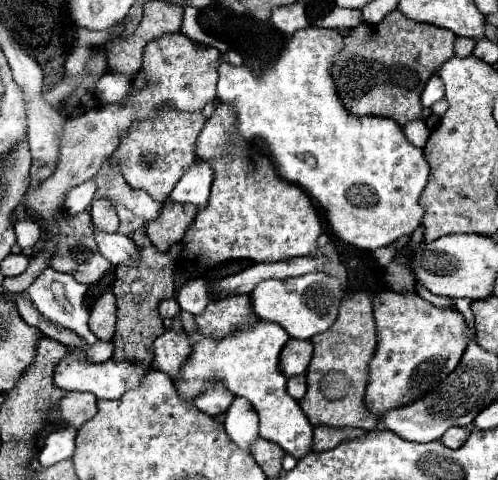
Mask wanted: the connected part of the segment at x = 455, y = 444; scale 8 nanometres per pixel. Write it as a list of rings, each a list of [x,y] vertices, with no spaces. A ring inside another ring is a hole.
[[[450,428],[450,430],[446,430],[446,434],[440,438],[440,442],[442,442],[444,446],[448,446],[448,448],[460,448],[460,446],[466,442],[466,438],[468,438],[468,430],[470,430],[470,428]]]

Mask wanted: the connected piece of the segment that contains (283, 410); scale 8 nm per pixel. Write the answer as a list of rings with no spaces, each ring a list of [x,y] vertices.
[[[182,312],[180,318],[182,318],[184,330],[194,340],[194,350],[184,362],[186,366],[182,366],[182,376],[178,378],[178,382],[174,382],[178,394],[186,402],[190,402],[200,394],[200,388],[204,388],[206,382],[208,384],[224,382],[234,396],[244,396],[256,408],[260,416],[262,438],[276,442],[284,452],[296,458],[302,458],[304,454],[308,454],[312,450],[314,428],[310,426],[306,414],[302,414],[302,408],[298,406],[298,402],[286,392],[288,378],[280,370],[280,352],[290,338],[286,330],[282,330],[282,326],[278,324],[258,320],[258,324],[252,324],[250,328],[228,334],[222,340],[214,340],[214,338],[202,336],[196,330],[196,322],[190,312]]]

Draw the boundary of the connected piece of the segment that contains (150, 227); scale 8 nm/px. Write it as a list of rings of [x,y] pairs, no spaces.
[[[168,200],[162,210],[162,216],[156,218],[156,222],[146,224],[146,236],[160,252],[168,252],[170,246],[184,238],[196,218],[196,212],[198,210],[190,204],[178,204]]]

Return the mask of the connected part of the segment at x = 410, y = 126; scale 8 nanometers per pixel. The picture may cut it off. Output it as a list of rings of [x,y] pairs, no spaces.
[[[414,120],[414,122],[408,122],[408,124],[404,124],[404,136],[414,144],[414,146],[418,146],[418,148],[422,148],[424,144],[426,144],[426,140],[428,140],[428,136],[430,136],[430,130],[426,128],[426,124],[424,124],[424,120]]]

